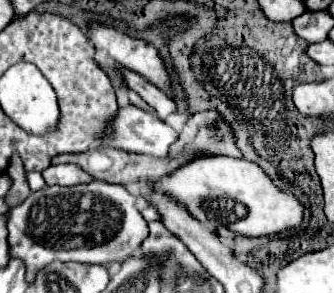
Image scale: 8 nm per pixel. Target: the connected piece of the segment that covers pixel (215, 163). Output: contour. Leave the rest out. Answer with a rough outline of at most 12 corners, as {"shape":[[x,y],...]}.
{"shape":[[197,158],[155,188],[241,236],[303,222],[259,164]]}

